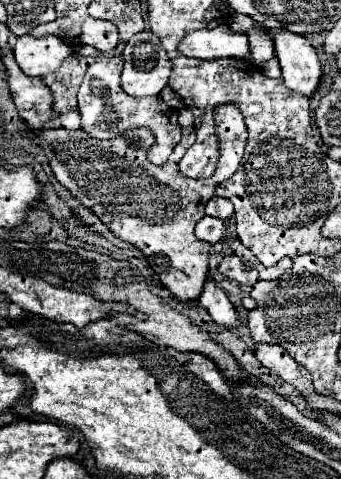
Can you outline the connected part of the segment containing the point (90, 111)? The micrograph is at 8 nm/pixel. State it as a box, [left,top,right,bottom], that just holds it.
[79,57,181,165]

